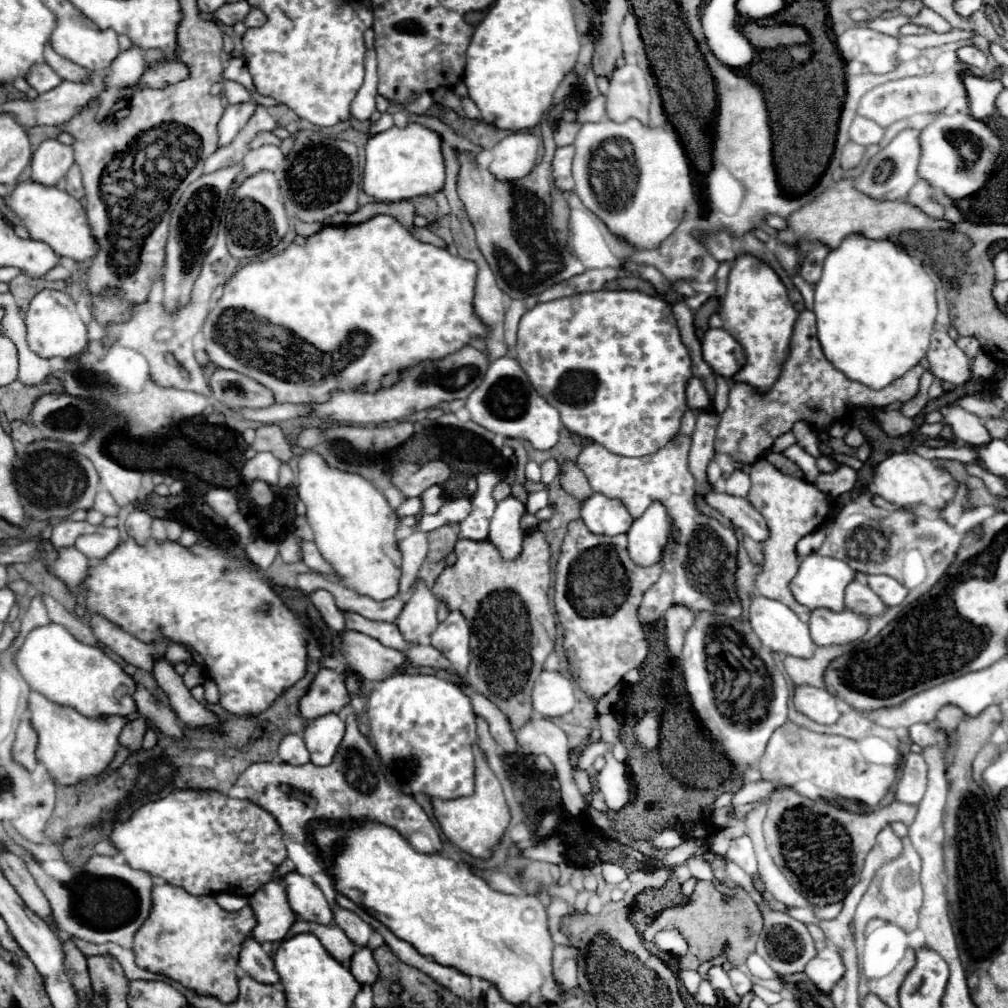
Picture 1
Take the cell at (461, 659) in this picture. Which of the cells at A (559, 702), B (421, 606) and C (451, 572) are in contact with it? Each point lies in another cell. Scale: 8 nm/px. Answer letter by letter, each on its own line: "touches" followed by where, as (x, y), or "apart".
A: apart
B: touches (433, 629)
C: touches (469, 635)

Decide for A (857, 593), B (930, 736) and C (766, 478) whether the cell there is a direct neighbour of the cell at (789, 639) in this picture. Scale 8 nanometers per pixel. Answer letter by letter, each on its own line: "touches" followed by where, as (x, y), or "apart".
A: apart
B: apart
C: touches (782, 603)

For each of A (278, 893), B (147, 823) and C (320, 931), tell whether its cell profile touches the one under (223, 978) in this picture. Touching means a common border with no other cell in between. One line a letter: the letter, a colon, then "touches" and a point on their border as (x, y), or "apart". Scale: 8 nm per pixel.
A: touches (254, 917)
B: touches (186, 890)
C: apart

